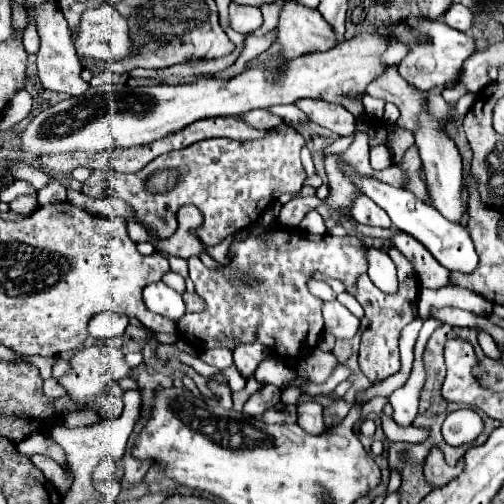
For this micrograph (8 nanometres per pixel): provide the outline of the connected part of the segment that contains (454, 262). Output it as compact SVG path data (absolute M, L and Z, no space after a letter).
M345 168L345 174L375 202L379 204L391 218L393 226L397 226L399 230L411 234L413 238L417 238L433 256L435 260L445 266L449 272L473 272L477 268L477 252L473 248L473 242L471 242L471 236L469 232L459 226L459 224L453 224L449 222L447 218L443 218L435 208L427 206L425 202L421 202L413 192L403 192L403 190L397 190L393 186L387 186L383 182L377 182L377 180L371 180L371 178L363 178L359 176L357 172L353 172L351 168Z

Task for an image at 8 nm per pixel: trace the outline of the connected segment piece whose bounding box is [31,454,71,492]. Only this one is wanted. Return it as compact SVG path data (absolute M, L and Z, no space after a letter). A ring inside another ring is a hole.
M41 454L31 456L31 460L33 460L33 464L37 464L37 466L45 472L47 480L51 480L51 484L53 484L59 492L67 492L67 490L71 488L71 480L69 480L69 476L67 476L67 472L65 472L63 466L59 466L57 462L53 462L51 458L45 458L45 456L41 456Z

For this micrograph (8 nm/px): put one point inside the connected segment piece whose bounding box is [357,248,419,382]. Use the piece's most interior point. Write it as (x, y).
(388, 314)

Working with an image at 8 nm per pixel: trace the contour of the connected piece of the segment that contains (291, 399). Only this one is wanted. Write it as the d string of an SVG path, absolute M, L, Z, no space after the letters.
M290 386L281 391L280 400L287 405L297 405L301 395L305 394L298 386Z

